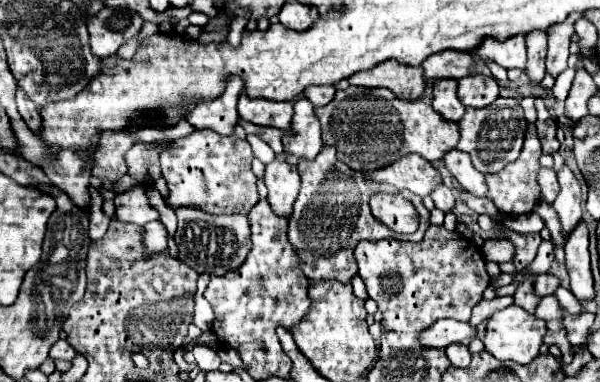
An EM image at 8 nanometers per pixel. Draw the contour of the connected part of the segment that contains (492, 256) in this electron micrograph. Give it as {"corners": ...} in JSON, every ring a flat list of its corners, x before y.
{"corners":[[490,239,482,245,482,255,486,257,486,261,512,261,514,245,508,239]]}

